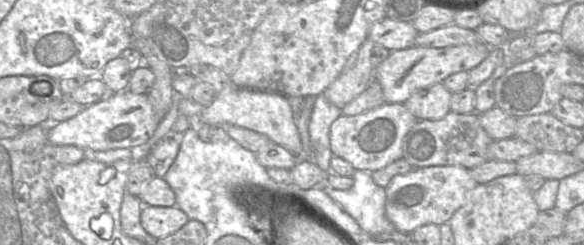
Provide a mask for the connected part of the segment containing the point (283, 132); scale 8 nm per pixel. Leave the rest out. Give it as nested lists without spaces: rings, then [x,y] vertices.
[[[232,84],[231,89],[222,90],[209,106],[204,107],[200,122],[210,126],[235,125],[256,131],[297,156],[302,150],[302,144],[287,97],[290,96],[278,92],[238,88]]]

